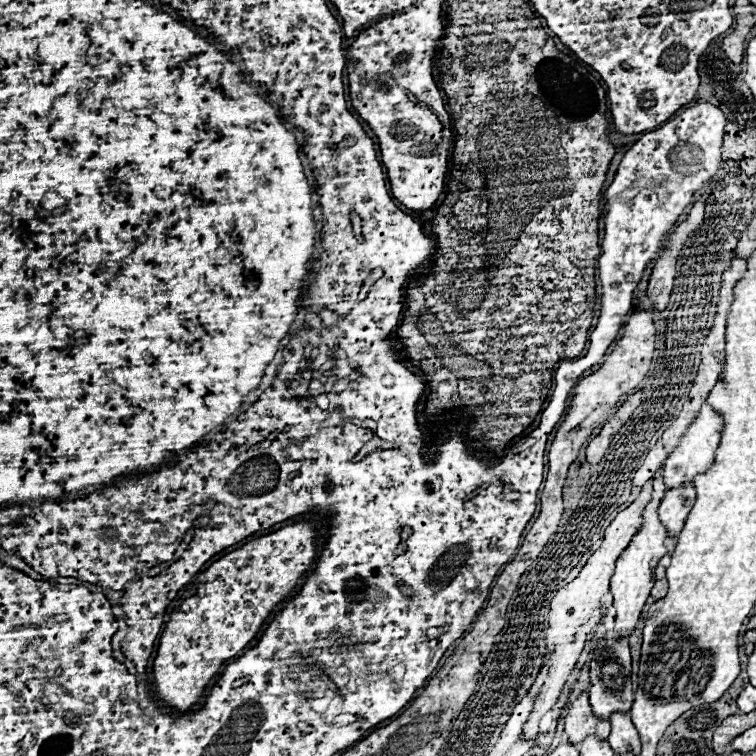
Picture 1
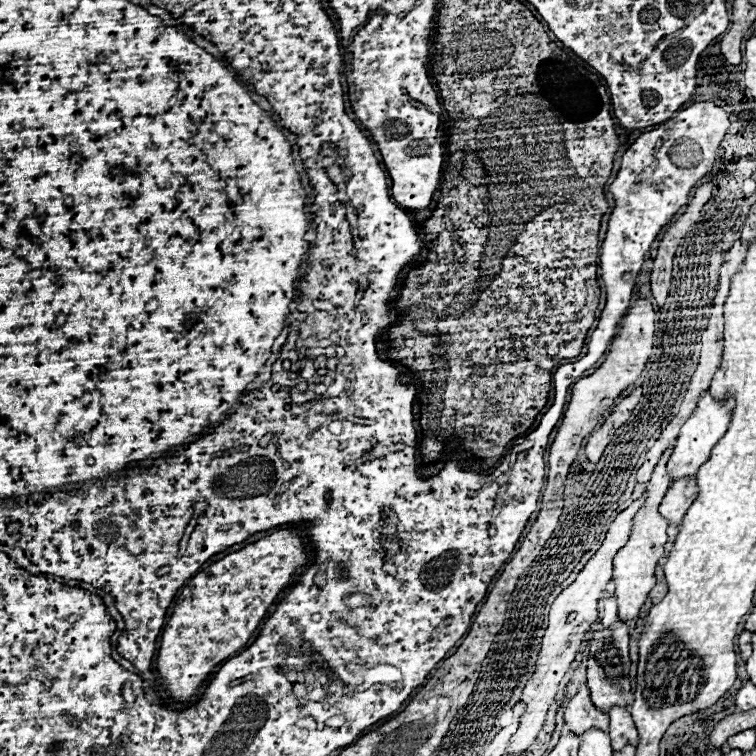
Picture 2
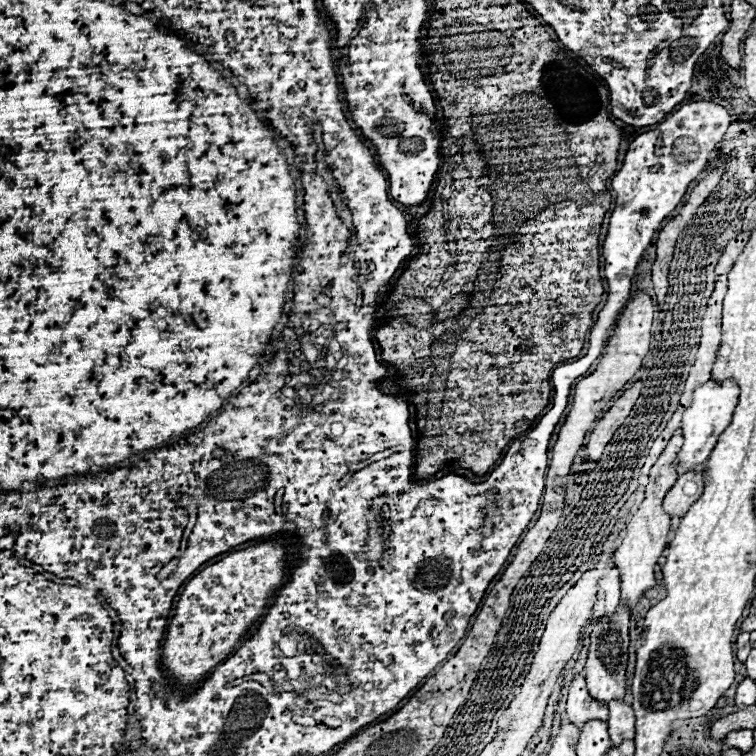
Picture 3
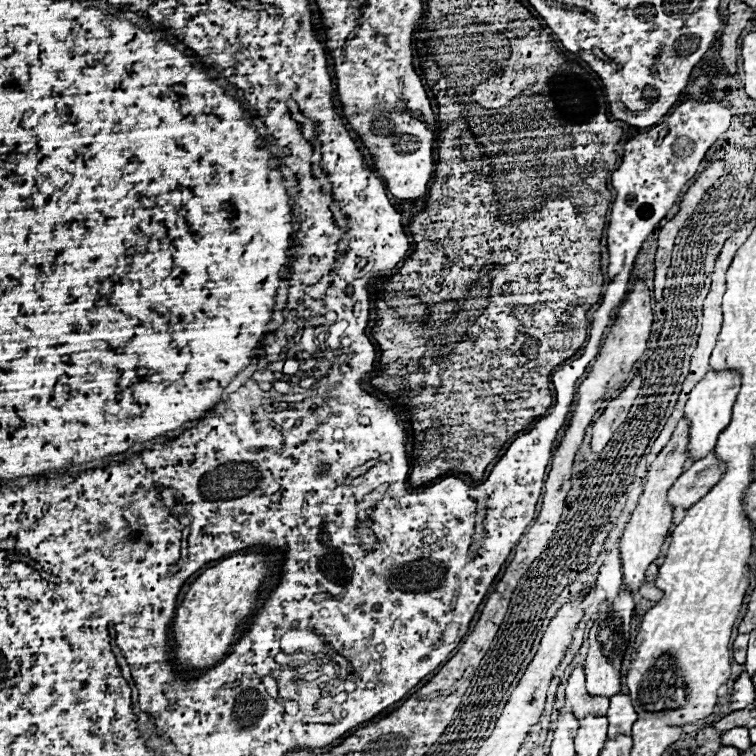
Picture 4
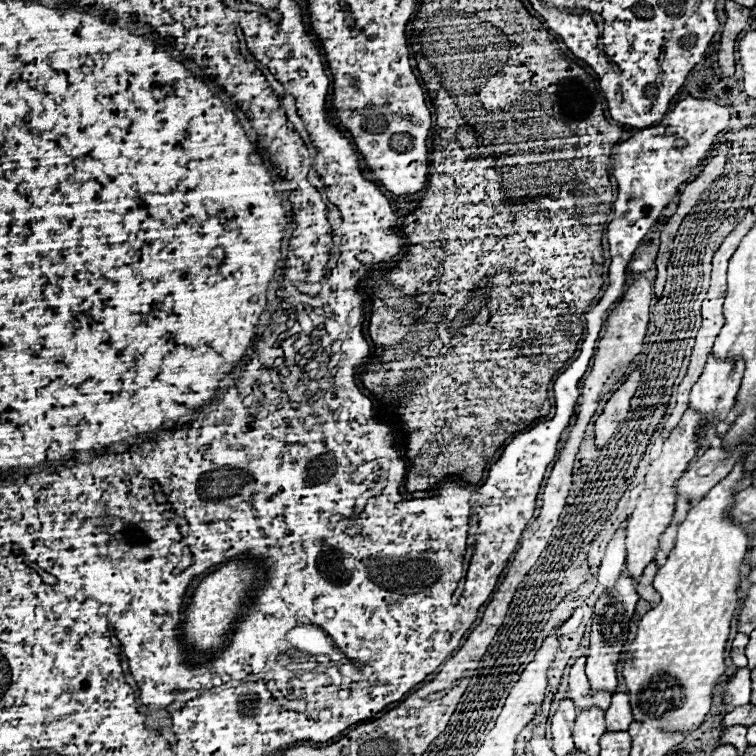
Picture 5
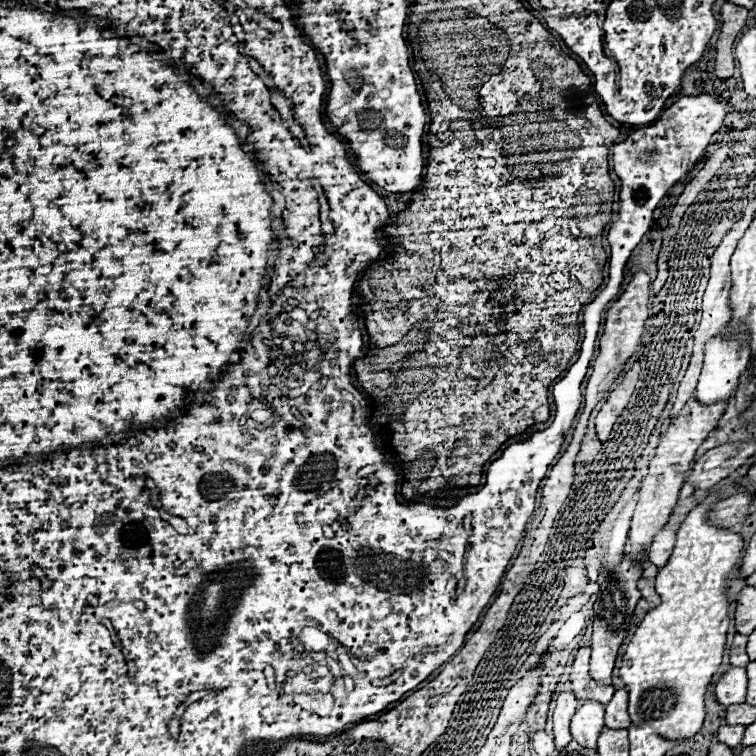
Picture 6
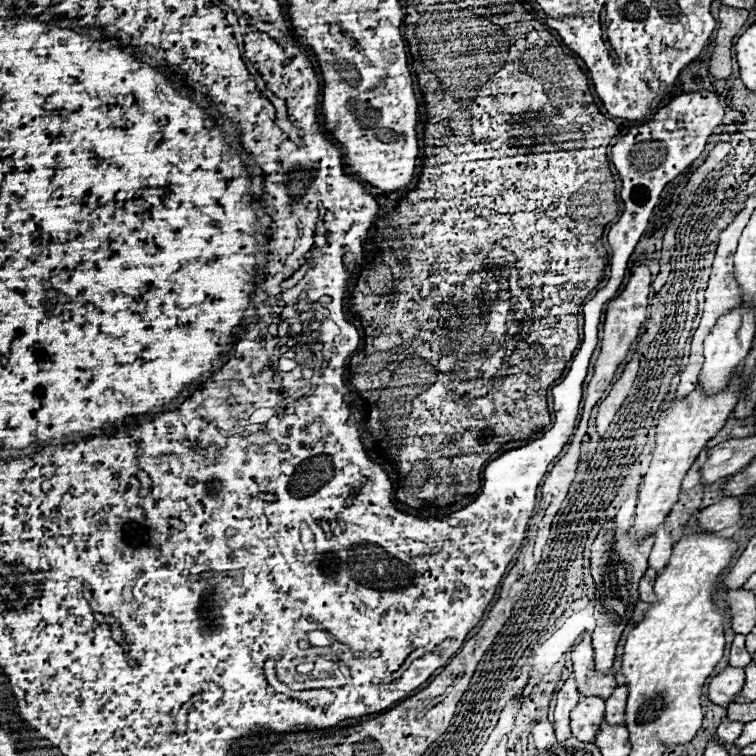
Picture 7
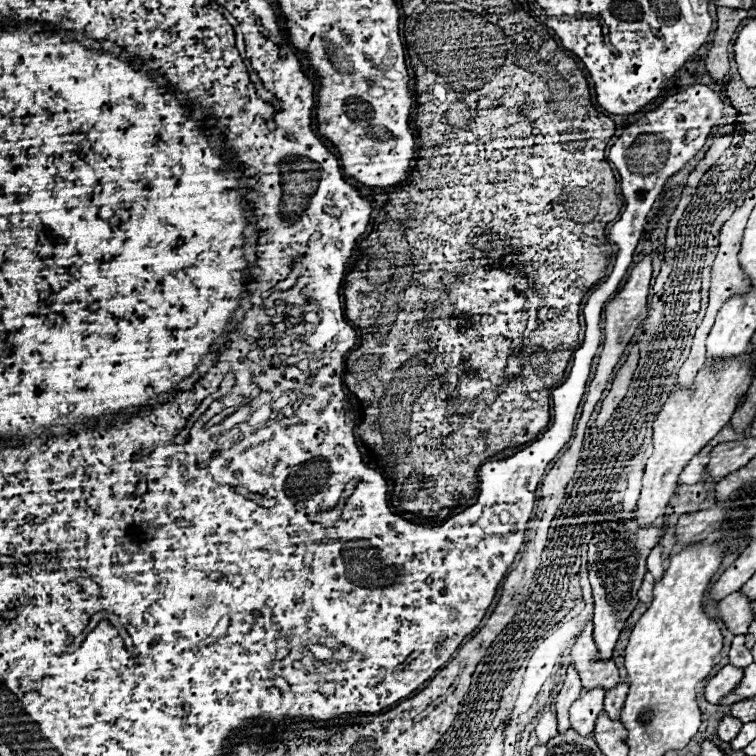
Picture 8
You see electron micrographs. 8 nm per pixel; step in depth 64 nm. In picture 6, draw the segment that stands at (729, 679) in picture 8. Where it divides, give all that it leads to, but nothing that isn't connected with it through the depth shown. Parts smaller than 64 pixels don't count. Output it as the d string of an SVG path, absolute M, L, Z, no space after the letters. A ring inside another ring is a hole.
M730 668L716 684L714 698L722 706L742 704L746 700L746 668Z

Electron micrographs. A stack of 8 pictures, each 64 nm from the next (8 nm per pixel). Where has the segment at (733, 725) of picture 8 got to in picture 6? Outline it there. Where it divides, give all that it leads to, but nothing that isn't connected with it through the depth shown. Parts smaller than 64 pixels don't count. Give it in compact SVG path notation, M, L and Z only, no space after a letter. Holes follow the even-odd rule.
M724 724L724 726L718 728L718 740L720 740L722 744L740 746L742 736L744 736L744 726L738 726L738 724L736 724L736 726L728 726L728 724Z

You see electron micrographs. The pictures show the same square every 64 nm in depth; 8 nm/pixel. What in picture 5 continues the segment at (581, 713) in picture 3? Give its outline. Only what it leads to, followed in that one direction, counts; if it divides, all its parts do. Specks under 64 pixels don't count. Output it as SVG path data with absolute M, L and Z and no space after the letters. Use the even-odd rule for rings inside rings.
M580 656L570 670L570 684L568 684L570 698L574 700L574 704L580 710L590 708L590 706L598 706L598 708L606 710L610 706L612 692L594 692L584 674L584 666L586 666L586 656Z

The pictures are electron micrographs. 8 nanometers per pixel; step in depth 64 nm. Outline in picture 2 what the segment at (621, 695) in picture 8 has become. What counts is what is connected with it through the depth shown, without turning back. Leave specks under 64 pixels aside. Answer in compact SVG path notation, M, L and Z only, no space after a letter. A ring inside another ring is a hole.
M610 708L610 738L612 748L622 750L626 744L638 744L638 732L632 722L632 714L628 708Z

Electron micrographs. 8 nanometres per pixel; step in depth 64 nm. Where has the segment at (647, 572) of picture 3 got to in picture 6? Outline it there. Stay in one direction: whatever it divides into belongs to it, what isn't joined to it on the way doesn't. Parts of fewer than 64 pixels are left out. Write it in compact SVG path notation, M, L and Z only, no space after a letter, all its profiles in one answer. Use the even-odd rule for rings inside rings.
M690 398L684 404L684 408L676 414L676 418L670 418L668 428L660 436L656 456L650 460L648 476L642 480L640 498L638 498L634 516L632 516L632 526L630 526L630 534L628 534L628 546L630 546L632 556L650 548L656 532L662 530L664 524L668 522L668 518L676 506L678 492L684 484L686 472L690 470L690 464L696 458L696 450L702 446L702 442L708 438L708 434L714 428L718 428L718 422L724 416L726 408L728 408L728 402L718 402L718 404L706 406L706 404L698 404L698 400Z

